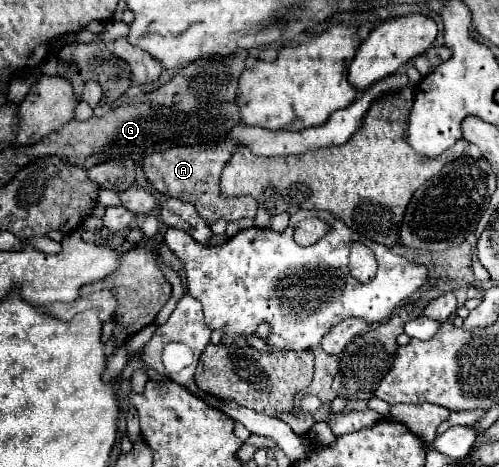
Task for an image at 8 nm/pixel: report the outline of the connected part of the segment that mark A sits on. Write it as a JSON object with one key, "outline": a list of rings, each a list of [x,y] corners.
{"outline":[[[201,145],[195,147],[171,147],[165,151],[151,153],[143,159],[143,173],[145,179],[151,183],[153,189],[167,197],[175,197],[187,203],[193,203],[197,213],[207,221],[207,225],[213,225],[219,219],[225,221],[237,221],[243,217],[255,217],[257,215],[257,201],[253,197],[233,197],[233,199],[223,199],[219,195],[219,177],[229,161],[231,151],[211,145],[201,149]]]}

